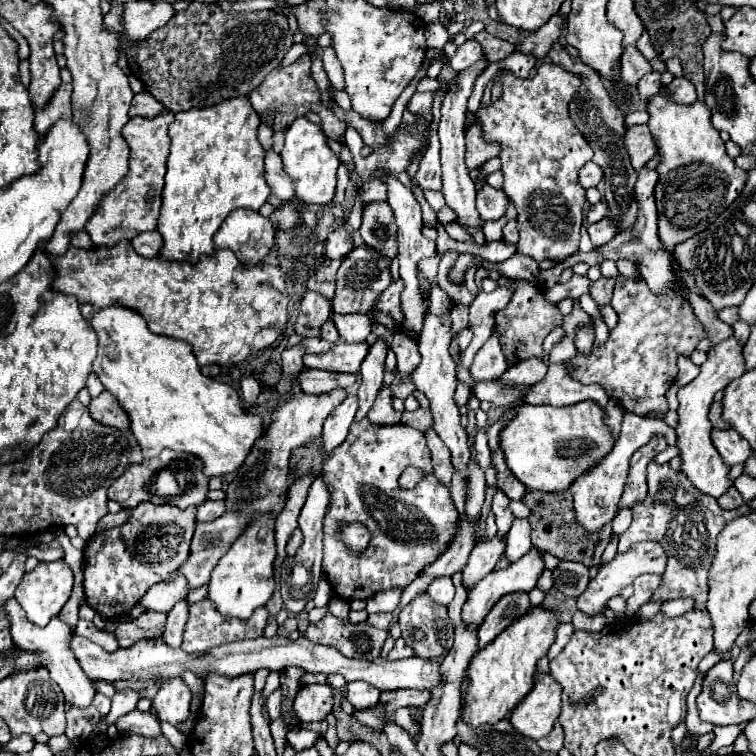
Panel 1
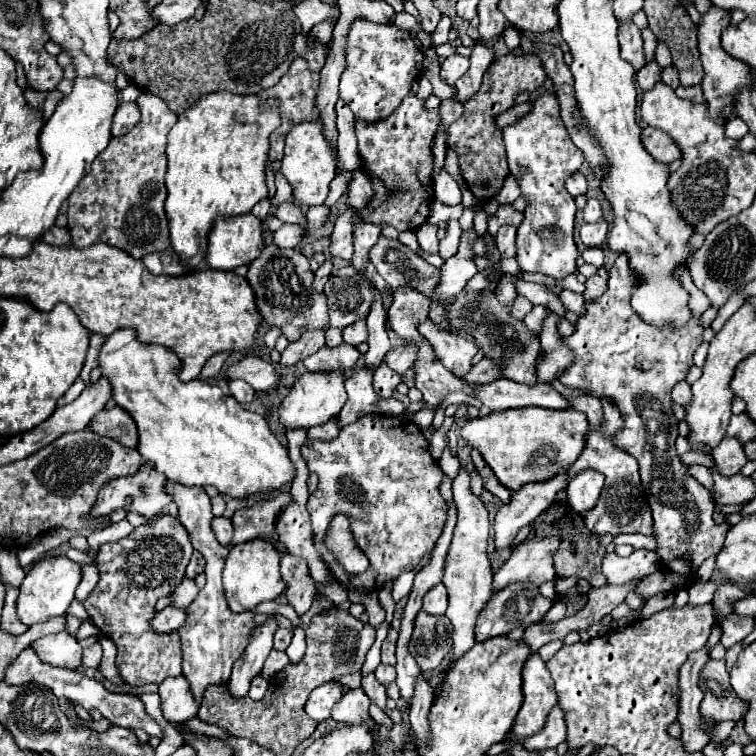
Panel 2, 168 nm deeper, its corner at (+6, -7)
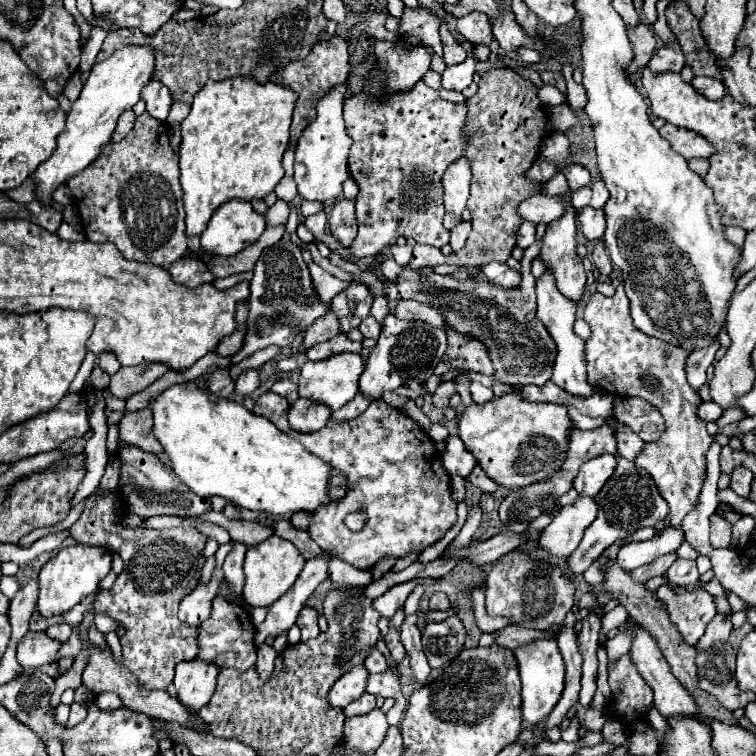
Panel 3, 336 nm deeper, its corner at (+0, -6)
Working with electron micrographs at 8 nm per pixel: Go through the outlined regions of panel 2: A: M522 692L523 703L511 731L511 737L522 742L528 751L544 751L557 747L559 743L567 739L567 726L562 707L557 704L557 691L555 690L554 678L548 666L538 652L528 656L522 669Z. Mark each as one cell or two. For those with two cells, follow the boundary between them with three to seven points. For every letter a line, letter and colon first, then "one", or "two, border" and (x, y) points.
A: two, border (556, 703), (549, 710), (545, 717), (544, 725), (539, 731), (531, 734), (522, 742)

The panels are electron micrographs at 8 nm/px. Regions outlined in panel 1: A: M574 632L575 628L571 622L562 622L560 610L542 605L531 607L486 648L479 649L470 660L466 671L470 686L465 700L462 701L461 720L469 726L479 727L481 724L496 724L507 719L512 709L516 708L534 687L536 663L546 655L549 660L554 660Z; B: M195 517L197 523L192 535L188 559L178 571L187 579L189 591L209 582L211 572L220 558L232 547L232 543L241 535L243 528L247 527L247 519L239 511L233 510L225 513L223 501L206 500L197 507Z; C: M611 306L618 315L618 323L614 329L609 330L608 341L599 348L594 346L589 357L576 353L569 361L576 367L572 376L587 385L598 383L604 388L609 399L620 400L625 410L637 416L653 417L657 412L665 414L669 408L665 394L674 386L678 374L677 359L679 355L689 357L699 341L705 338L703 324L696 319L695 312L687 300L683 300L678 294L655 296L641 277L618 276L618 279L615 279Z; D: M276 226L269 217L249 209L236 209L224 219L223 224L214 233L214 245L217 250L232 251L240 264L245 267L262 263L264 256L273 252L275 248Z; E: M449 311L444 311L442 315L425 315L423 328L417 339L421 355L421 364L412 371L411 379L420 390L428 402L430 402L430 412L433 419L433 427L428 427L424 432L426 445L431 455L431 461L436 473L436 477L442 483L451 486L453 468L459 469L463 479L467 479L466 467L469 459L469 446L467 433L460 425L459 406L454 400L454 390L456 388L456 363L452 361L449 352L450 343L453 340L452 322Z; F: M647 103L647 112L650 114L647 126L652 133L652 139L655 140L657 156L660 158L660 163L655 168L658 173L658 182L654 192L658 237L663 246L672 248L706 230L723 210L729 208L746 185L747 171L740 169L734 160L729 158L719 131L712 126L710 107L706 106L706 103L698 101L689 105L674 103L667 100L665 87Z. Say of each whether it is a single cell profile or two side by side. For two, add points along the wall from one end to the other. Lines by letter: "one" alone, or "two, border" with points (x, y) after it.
A: two, border (561, 621), (555, 628), (554, 640), (549, 646), (548, 654)
B: two, border (224, 512), (222, 515), (209, 521), (197, 523)
C: one
D: one
E: two, border (433, 426), (436, 434), (448, 449), (451, 463), (454, 467)
F: one

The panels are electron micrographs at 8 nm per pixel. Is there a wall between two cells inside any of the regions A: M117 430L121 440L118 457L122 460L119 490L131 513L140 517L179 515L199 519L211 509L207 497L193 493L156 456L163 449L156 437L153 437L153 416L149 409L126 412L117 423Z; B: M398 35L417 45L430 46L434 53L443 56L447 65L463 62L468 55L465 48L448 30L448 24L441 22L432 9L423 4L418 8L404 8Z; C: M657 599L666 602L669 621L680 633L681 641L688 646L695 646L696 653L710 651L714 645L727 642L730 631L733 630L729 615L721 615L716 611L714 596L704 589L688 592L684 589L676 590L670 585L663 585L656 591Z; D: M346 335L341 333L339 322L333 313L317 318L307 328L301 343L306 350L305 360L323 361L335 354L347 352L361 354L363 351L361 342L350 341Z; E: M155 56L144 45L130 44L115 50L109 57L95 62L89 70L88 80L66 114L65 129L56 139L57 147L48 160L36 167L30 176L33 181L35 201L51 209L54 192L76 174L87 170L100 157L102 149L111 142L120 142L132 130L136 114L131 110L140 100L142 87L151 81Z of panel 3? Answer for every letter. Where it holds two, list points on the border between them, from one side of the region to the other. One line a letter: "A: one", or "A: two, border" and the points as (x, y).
A: two, border (121, 443), (136, 445), (155, 455)
B: two, border (441, 22), (438, 26), (438, 33), (443, 55)
C: two, border (717, 613), (707, 624), (695, 646)
D: two, border (341, 333), (312, 345), (306, 351)
E: two, border (130, 110), (127, 109), (116, 120), (116, 127), (111, 135), (111, 141)

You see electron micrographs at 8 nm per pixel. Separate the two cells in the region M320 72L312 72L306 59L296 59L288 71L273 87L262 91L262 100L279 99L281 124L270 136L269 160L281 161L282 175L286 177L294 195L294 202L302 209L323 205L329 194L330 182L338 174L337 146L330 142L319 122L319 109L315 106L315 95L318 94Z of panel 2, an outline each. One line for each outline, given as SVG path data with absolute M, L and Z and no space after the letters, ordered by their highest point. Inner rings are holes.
M299 58L292 62L288 71L281 77L278 83L259 94L264 101L271 98L279 99L281 124L277 130L272 132L272 136L270 136L269 160L281 161L281 159L283 159L285 140L289 130L304 122L319 120L319 109L315 106L315 95L318 94L320 79L320 72L312 72L312 70L308 68L306 59Z
M319 120L304 122L288 131L281 164L282 175L290 183L295 203L304 210L310 206L323 205L329 194L330 182L338 174L337 146L326 138Z

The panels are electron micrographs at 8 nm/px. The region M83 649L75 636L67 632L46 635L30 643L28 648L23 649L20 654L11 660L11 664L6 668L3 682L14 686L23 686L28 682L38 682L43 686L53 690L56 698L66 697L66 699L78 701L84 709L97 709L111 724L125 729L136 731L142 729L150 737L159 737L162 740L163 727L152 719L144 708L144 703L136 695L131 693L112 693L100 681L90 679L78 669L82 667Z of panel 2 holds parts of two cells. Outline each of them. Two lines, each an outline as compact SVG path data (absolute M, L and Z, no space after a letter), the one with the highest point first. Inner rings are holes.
M67 632L40 637L32 641L29 647L38 655L42 663L70 670L78 670L82 667L82 646L75 636Z
M29 646L23 649L20 654L17 654L14 660L11 660L11 664L6 668L3 682L14 686L23 686L28 682L38 682L53 690L56 698L66 697L66 699L78 701L84 709L97 709L103 718L108 719L113 725L125 727L125 729L131 731L142 729L150 737L159 737L162 740L163 727L146 713L144 703L136 695L132 695L131 693L112 693L107 691L100 681L90 679L90 677L79 670L54 667L50 664L42 663L42 660L38 659L38 655Z

